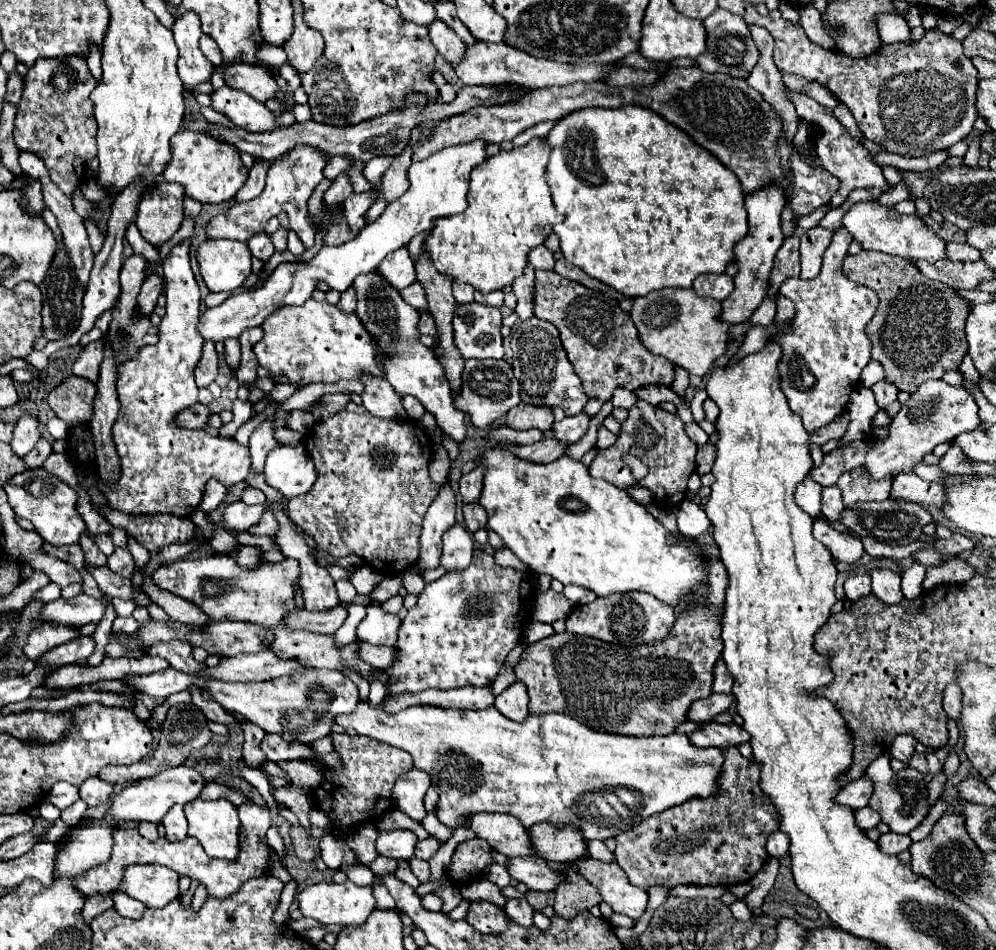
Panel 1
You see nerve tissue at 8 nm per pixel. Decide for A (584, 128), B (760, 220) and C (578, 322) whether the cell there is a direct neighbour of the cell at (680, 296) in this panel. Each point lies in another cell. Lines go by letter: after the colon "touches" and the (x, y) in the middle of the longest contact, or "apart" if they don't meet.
A: touches (663, 288)
B: touches (721, 314)
C: touches (645, 345)

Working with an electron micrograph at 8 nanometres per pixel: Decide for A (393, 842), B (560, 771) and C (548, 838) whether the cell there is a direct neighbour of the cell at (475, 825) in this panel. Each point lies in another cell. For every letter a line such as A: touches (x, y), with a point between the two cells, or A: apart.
A: apart
B: touches (496, 812)
C: touches (530, 841)

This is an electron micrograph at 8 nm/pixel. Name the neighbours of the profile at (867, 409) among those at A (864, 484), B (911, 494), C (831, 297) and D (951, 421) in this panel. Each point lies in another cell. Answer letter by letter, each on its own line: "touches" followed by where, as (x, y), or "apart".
A: apart
B: apart
C: touches (849, 398)
D: touches (855, 439)

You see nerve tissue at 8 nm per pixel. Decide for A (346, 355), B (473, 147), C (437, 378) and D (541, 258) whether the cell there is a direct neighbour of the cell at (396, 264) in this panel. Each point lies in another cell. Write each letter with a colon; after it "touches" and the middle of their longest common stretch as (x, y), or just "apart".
A: apart
B: touches (388, 255)
C: touches (386, 282)
D: apart

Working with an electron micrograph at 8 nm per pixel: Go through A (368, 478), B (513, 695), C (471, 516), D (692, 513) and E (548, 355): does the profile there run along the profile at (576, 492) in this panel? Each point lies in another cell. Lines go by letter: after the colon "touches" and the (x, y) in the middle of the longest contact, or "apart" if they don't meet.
A: apart
B: apart
C: touches (485, 511)
D: touches (685, 535)
E: apart

